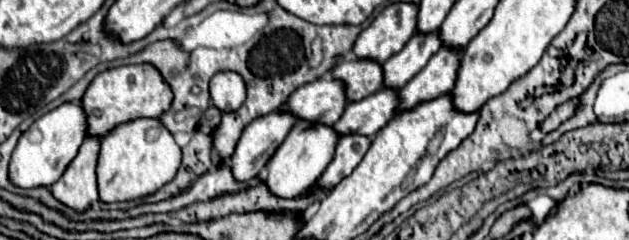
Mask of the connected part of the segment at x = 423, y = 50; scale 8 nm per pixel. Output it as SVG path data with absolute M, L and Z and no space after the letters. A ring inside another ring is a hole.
M415 33L407 45L383 63L383 85L387 89L401 89L411 77L415 77L441 47L437 33L419 35Z

